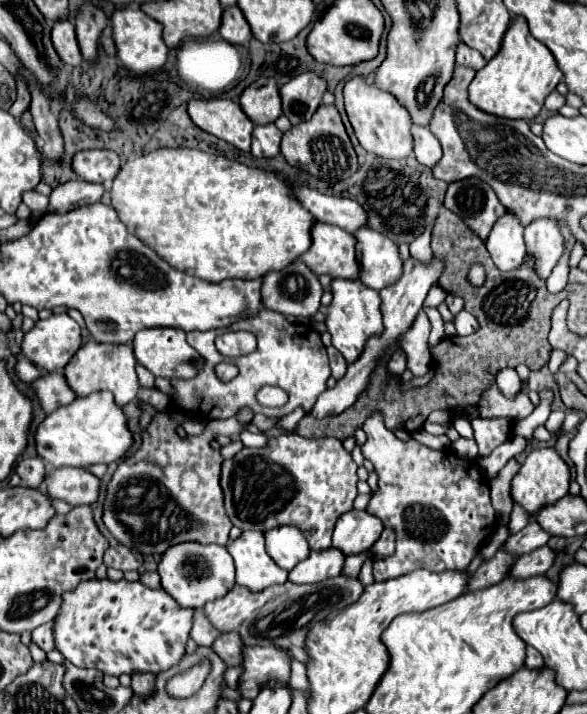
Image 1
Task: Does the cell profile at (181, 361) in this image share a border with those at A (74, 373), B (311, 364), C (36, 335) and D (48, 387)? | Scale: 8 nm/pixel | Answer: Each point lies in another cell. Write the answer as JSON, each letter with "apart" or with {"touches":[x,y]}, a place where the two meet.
{"A":{"touches":[133,353]},"B":{"touches":[200,358]},"C":"apart","D":"apart"}

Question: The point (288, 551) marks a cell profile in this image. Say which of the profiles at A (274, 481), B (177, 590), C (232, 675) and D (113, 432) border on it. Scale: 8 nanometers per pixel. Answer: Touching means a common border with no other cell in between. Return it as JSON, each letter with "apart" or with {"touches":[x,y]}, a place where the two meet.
{"A":{"touches":[295,527]},"B":"apart","C":"apart","D":"apart"}

